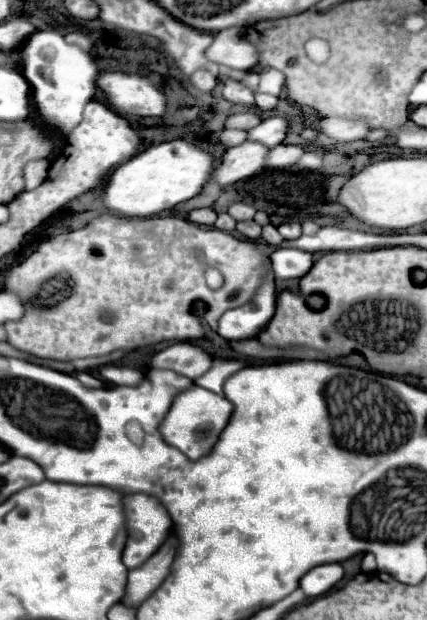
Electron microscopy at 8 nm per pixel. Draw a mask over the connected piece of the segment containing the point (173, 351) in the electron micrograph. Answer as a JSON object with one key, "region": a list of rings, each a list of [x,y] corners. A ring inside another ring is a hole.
{"region":[[[179,342],[157,352],[151,358],[149,368],[173,370],[195,382],[199,376],[203,376],[211,368],[211,358],[201,348],[191,346],[187,342]]]}

